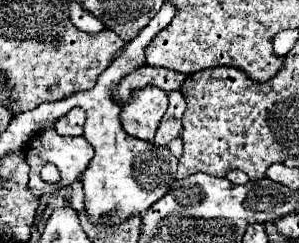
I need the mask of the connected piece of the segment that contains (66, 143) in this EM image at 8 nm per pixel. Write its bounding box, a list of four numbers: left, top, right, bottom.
[27,128,93,196]

